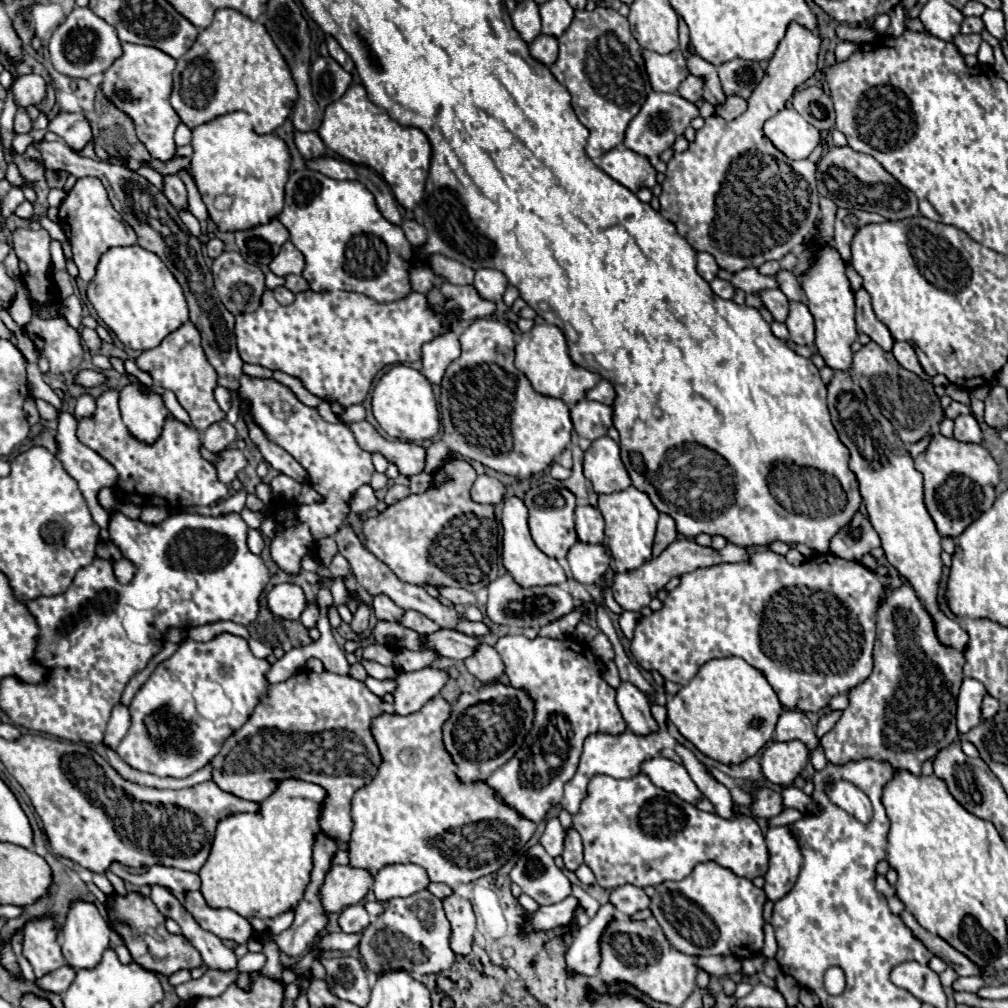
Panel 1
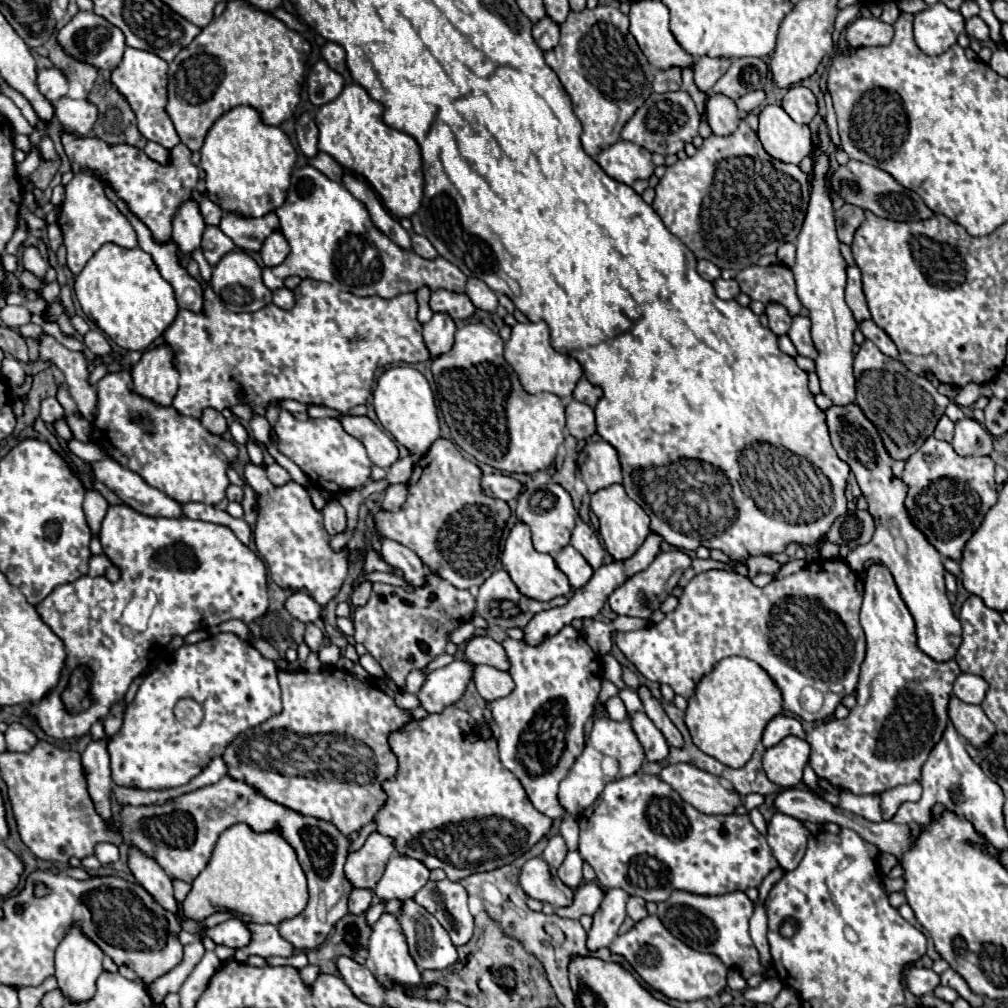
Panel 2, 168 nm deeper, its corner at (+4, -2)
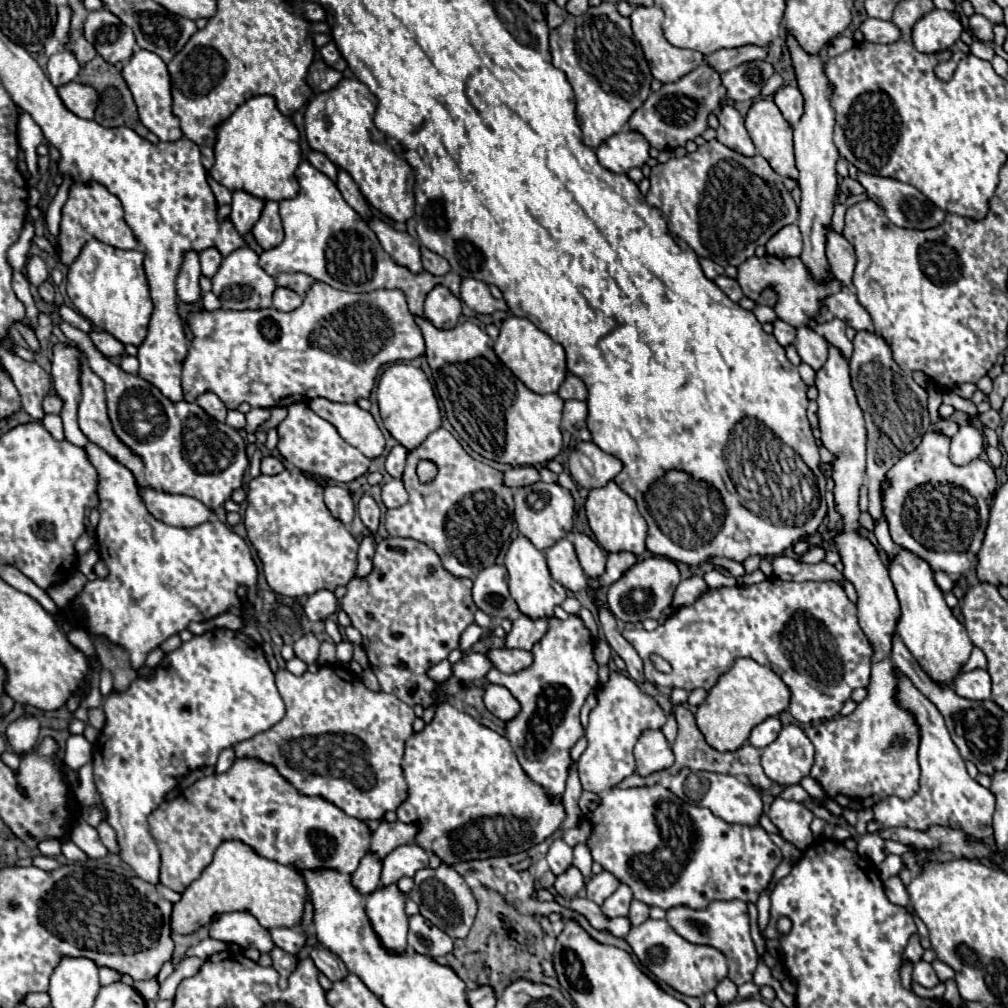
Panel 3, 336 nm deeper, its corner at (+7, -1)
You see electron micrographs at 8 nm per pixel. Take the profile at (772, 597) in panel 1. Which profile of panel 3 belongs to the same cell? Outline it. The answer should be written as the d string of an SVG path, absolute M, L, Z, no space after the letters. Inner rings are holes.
M769 577L757 585L749 587L721 587L709 589L701 595L693 605L685 605L677 609L663 625L655 631L645 629L625 629L623 637L635 647L639 657L645 663L645 679L649 683L661 687L683 687L693 691L697 687L711 689L717 679L731 669L735 659L749 657L759 665L767 665L779 671L779 677L791 689L791 705L789 713L803 723L833 719L839 715L843 703L851 697L857 687L869 685L869 671L871 671L871 655L873 647L865 633L857 623L857 609L855 603L849 601L843 587L833 581L781 581L777 577ZM649 655L663 657L673 671L669 675L659 673Z

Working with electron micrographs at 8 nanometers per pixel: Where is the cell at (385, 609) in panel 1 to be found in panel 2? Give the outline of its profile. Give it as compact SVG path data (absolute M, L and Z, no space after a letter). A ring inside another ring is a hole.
M428 574L428 586L416 588L416 592L412 592L412 594L402 588L396 588L396 586L374 584L368 604L362 608L354 608L354 628L356 628L354 640L364 644L368 654L372 654L376 658L376 662L384 668L386 676L392 678L402 688L406 676L412 670L426 666L430 660L434 660L438 654L444 652L448 632L458 628L460 624L468 622L472 618L472 612L474 612L472 594L468 590L458 590L458 588L450 586L436 574Z

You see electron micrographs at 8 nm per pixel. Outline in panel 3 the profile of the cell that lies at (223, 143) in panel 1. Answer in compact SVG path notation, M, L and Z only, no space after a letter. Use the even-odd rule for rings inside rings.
M271 95L249 99L225 123L221 123L213 149L215 165L211 169L211 177L227 189L241 189L269 201L281 201L297 195L299 183L295 179L295 169L301 161L299 131L277 109L277 103Z

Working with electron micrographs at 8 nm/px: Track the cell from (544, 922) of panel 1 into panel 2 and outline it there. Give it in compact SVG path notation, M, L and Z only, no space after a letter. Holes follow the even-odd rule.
M584 882L576 888L572 904L564 906L564 908L558 908L556 914L560 918L574 918L574 920L578 920L584 914L592 916L600 906L602 896L604 896L604 892L596 882Z

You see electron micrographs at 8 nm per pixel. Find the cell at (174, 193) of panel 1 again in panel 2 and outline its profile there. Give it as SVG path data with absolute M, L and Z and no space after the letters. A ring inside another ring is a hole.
M192 198L184 200L172 218L172 238L176 238L176 242L180 242L180 250L184 250L184 264L188 264L190 252L200 246L204 228L206 224L198 202Z

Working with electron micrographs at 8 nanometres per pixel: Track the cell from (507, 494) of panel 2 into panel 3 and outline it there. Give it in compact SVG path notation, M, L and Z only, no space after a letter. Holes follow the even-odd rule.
M515 467L515 469L505 471L505 485L509 485L511 489L533 485L539 479L541 477L539 477L539 471L535 467Z

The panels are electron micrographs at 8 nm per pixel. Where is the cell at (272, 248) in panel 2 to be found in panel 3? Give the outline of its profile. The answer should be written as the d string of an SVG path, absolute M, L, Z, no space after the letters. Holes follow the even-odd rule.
M265 201L261 217L255 223L255 227L253 227L253 235L255 235L255 239L259 241L259 245L263 249L271 249L273 245L279 245L283 241L279 203Z

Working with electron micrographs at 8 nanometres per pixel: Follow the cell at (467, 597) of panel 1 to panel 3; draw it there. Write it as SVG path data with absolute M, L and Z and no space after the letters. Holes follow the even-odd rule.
M363 495L359 505L357 505L357 509L359 509L359 517L367 525L367 529L371 533L375 533L377 531L377 523L375 521L379 521L379 505L375 503L375 499L371 495Z

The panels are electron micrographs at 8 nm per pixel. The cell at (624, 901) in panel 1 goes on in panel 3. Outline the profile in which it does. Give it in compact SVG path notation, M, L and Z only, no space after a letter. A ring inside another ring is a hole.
M633 901L631 903L631 911L629 911L629 919L633 925L641 925L649 919L649 907L641 901Z

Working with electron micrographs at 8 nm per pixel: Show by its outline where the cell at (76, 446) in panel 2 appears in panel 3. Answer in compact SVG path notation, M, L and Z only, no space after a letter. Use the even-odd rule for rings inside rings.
M45 415L43 419L41 419L41 423L45 425L45 429L55 437L55 439L63 439L65 435L63 435L63 425L61 425L61 417L59 415Z

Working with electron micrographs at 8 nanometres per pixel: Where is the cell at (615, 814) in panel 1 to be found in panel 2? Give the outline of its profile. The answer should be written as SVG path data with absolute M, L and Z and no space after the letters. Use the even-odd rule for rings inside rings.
M646 772L610 782L600 798L596 798L596 802L578 816L578 824L578 852L582 860L594 868L598 884L602 888L620 888L630 896L640 896L650 902L662 902L668 894L672 894L672 890L688 890L692 894L726 894L728 890L758 888L768 872L778 866L776 860L770 862L770 846L766 838L756 832L748 814L702 814L688 806L666 782L660 782L658 776Z

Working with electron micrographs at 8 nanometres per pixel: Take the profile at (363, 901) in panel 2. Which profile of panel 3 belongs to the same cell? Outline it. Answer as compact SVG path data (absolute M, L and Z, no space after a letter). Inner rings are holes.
M371 851L361 859L357 871L353 873L353 885L363 895L367 895L367 893L371 893L379 887L379 883L381 883L381 865L383 865L383 861Z

